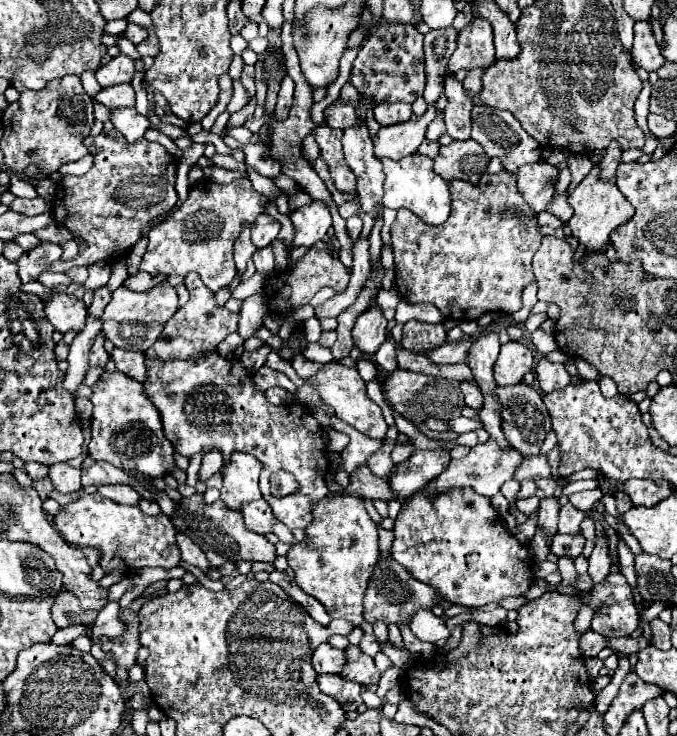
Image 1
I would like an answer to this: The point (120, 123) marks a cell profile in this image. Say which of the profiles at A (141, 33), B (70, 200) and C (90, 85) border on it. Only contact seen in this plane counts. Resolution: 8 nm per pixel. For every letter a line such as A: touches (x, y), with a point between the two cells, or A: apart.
A: apart
B: touches (127, 139)
C: apart

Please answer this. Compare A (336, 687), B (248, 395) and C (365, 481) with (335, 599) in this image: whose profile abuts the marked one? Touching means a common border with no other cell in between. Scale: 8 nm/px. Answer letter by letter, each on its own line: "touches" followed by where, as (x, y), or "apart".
A: apart
B: touches (311, 511)
C: touches (352, 494)

